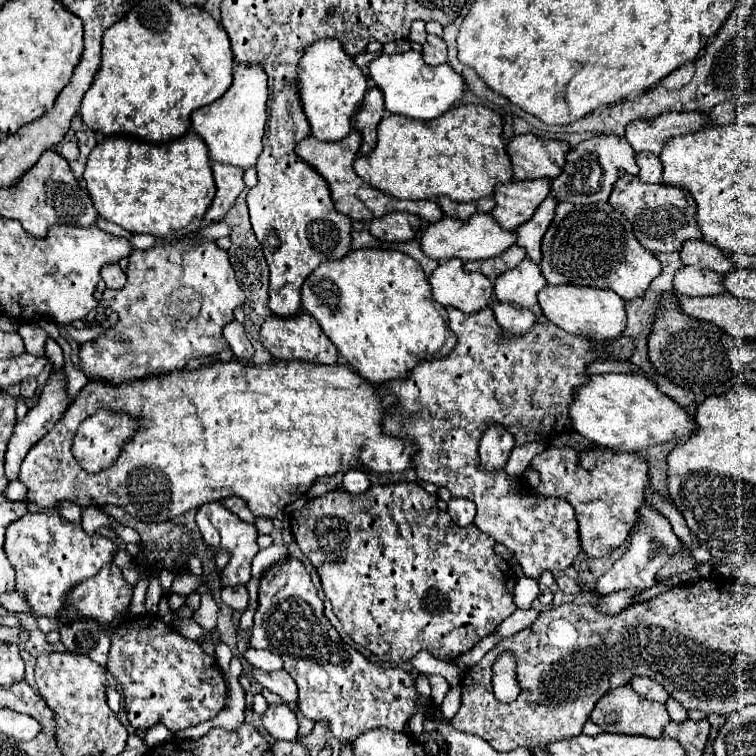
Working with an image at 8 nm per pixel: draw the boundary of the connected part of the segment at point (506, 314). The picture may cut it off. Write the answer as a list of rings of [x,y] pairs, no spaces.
[[[499,300],[491,302],[491,310],[495,314],[495,320],[507,334],[525,334],[535,322],[537,316],[527,308],[515,308],[515,304],[499,304]]]

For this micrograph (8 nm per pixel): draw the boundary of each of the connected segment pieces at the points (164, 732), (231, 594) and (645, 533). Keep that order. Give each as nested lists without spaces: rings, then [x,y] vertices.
[[[155,724],[149,730],[145,730],[143,742],[147,744],[147,748],[155,748],[155,746],[167,742],[169,738],[171,738],[171,732],[167,728],[163,728],[163,724]]]
[[[225,586],[221,590],[221,598],[225,604],[229,604],[233,610],[245,610],[249,604],[249,594],[247,594],[247,586],[239,586],[239,588],[231,588]]]
[[[651,506],[641,508],[639,520],[637,520],[629,540],[631,540],[631,544],[629,544],[629,550],[625,552],[625,556],[619,562],[615,562],[613,568],[595,582],[595,588],[591,590],[591,594],[607,596],[607,594],[613,594],[613,592],[625,590],[625,588],[651,588],[655,584],[657,570],[665,564],[665,560],[669,560],[675,552],[683,550],[683,544],[675,536],[669,520],[665,516],[661,516],[659,512],[655,512]]]

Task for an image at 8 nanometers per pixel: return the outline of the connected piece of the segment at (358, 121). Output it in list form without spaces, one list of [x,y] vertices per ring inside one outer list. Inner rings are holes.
[[[379,88],[367,90],[365,100],[363,100],[363,104],[357,110],[355,120],[353,120],[353,126],[361,132],[361,138],[363,138],[359,154],[365,156],[375,148],[375,144],[377,144],[377,124],[383,116],[385,116],[383,94],[379,92]]]

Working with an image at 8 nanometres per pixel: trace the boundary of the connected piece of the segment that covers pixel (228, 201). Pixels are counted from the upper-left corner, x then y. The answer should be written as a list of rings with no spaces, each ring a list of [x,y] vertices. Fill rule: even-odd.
[[[213,164],[213,176],[215,176],[215,184],[217,184],[217,194],[215,200],[211,204],[211,208],[205,214],[203,224],[215,224],[219,220],[225,218],[225,214],[229,212],[229,208],[233,206],[235,198],[239,196],[239,192],[245,188],[243,184],[243,168],[235,168],[235,166],[227,166],[227,164]]]

